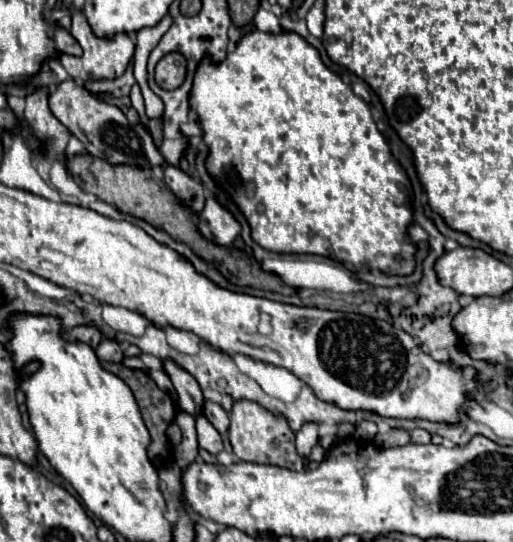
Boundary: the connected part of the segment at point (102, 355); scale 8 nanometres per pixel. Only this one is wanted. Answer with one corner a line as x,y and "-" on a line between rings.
104,339
98,345
96,355
98,355
100,361
112,361
112,363
120,363
124,359
124,353
122,353
120,345
116,341
108,341
108,339

